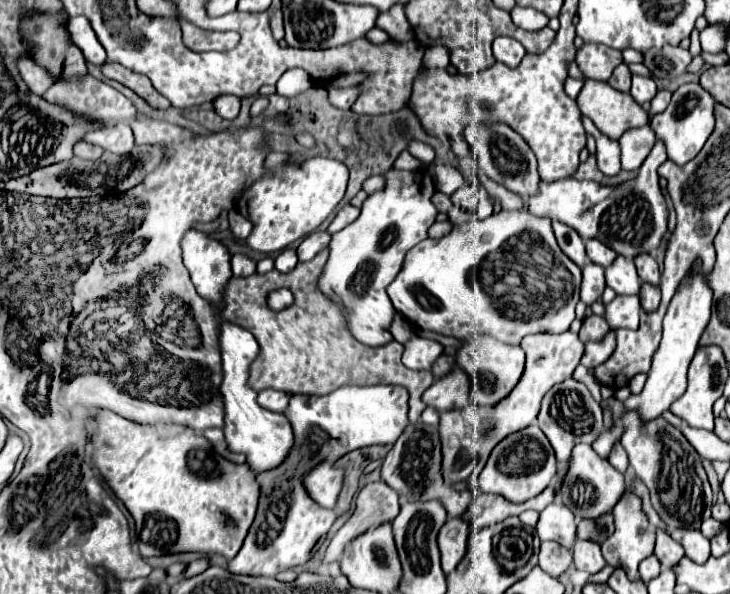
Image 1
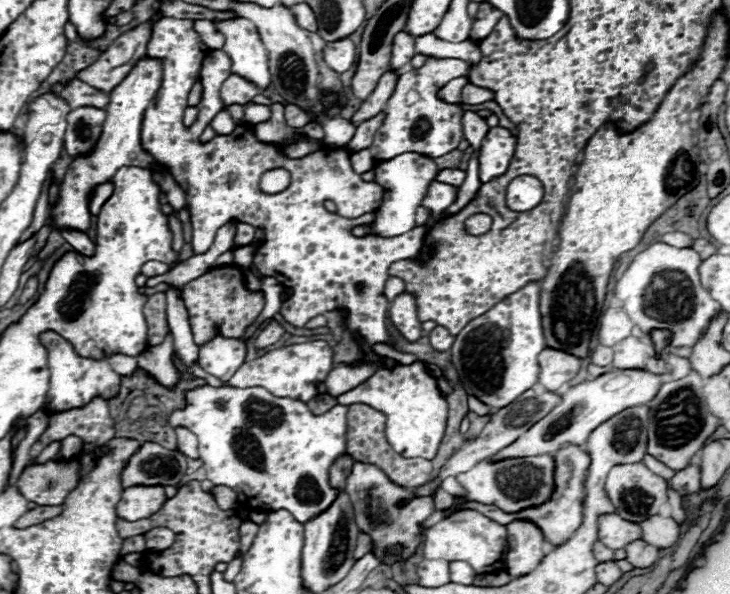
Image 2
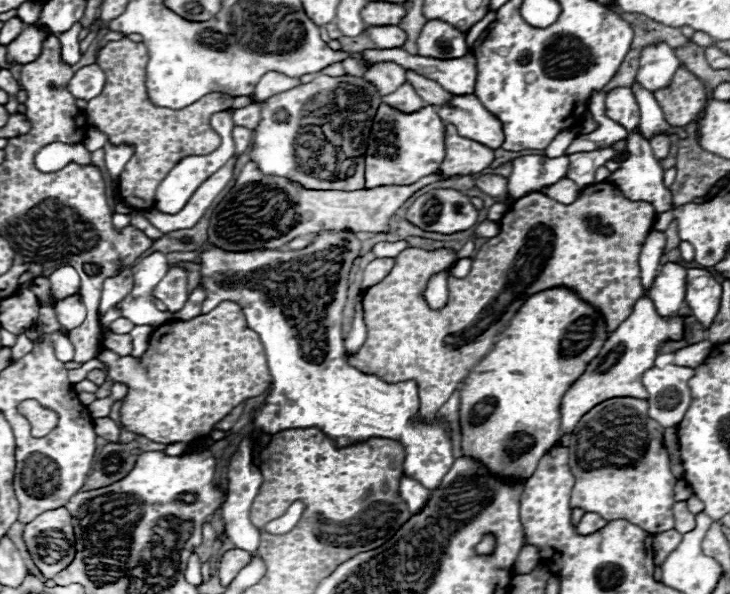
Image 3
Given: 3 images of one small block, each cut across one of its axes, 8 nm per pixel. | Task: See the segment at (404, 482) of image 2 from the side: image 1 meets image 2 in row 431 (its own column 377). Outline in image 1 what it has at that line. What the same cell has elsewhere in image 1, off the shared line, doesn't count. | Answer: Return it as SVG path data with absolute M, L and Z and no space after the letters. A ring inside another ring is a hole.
M324 248L314 260L298 264L296 272L282 276L272 270L268 274L253 274L246 278L232 277L224 292L224 316L254 334L260 344L260 354L250 366L250 386L258 392L264 388L282 390L288 394L328 394L344 384L398 384L410 394L410 422L416 424L426 408L420 400L422 392L434 382L430 370L410 370L402 364L404 346L396 340L382 348L370 348L358 342L346 324L346 316L340 306L332 302L320 288L318 278L328 262L328 248ZM288 286L296 294L296 302L290 308L274 312L268 308L268 294Z

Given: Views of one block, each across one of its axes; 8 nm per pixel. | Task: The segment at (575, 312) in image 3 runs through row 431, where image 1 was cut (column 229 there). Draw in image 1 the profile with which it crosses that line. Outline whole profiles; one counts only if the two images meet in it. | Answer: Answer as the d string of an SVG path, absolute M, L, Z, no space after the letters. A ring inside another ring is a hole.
M108 410L98 412L94 444L94 462L100 474L136 520L138 550L144 558L178 552L202 552L220 554L226 560L232 560L238 554L256 518L260 500L260 484L256 482L256 472L252 472L248 464L234 464L222 458L204 436L192 432L190 428L180 428L176 424L140 426Z

